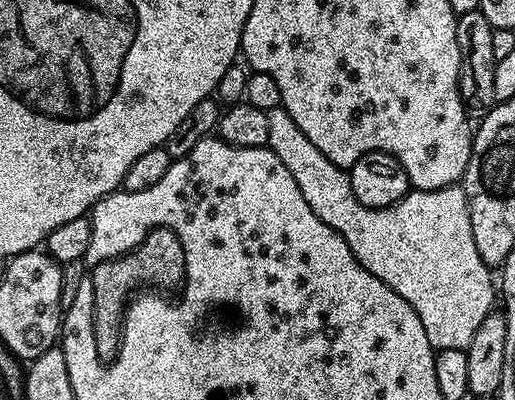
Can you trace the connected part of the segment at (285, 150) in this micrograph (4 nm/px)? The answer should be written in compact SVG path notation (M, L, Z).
M283 108L270 109L267 112L267 148L283 162L283 167L291 171L295 183L299 183L299 191L303 191L303 199L315 211L317 218L330 225L347 243L347 247L355 255L355 259L375 279L387 283L395 295L399 295L419 315L419 323L423 323L423 331L427 331L427 339L438 349L466 350L479 323L487 318L495 309L495 277L488 265L480 258L475 247L471 231L471 219L468 215L468 203L460 184L448 185L446 189L413 189L394 205L382 209L368 209L355 199L351 191L348 172L342 166L331 163L303 131L299 131L299 123L287 115Z

